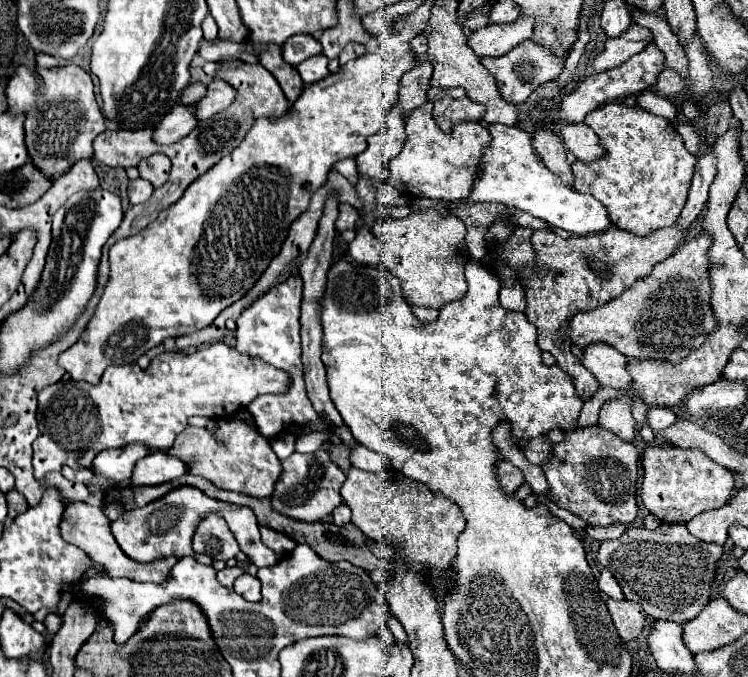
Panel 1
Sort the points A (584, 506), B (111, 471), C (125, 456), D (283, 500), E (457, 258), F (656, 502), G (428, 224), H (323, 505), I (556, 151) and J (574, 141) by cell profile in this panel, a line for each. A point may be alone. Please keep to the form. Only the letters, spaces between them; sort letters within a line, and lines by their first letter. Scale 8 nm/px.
A
B C
D H
E G
F
I
J

